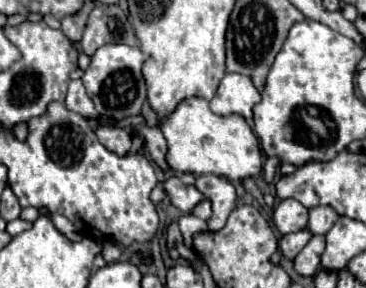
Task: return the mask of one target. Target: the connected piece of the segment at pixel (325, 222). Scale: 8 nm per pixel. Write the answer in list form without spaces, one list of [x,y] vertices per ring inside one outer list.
[[[313,207],[309,209],[309,231],[313,235],[323,235],[333,227],[337,217],[339,215],[331,207]]]

